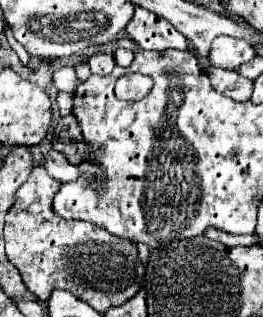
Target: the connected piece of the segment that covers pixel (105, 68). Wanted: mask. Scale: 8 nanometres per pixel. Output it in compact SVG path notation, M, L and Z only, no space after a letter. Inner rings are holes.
M93 54L89 58L89 66L94 74L109 75L115 66L113 54Z

